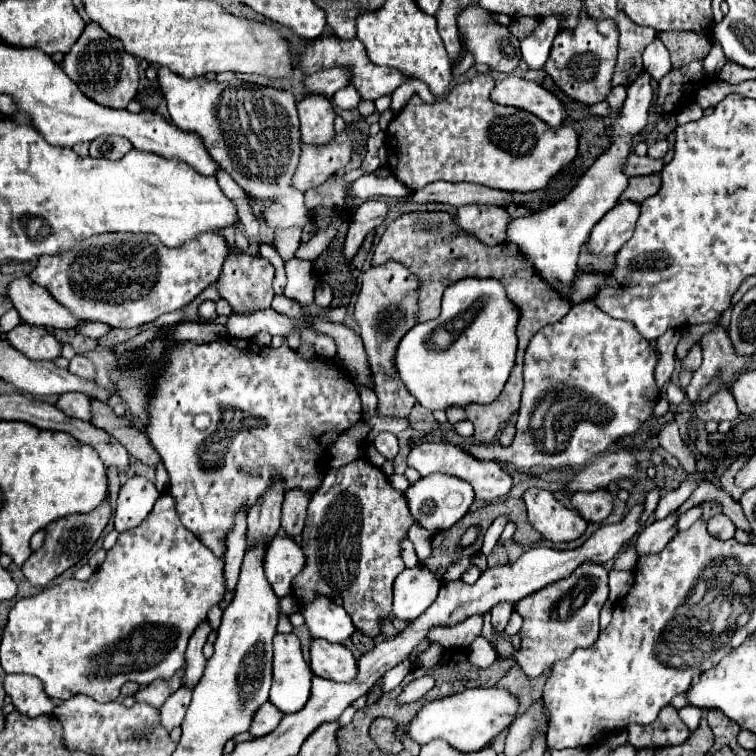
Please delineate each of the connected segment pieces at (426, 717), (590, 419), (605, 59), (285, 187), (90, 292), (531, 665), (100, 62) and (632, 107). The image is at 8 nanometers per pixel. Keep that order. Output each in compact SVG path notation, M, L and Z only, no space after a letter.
M472 688L460 694L434 700L422 706L408 726L408 736L418 744L428 744L430 740L446 740L452 748L460 752L482 750L490 744L502 730L506 730L518 712L518 698L506 688Z
M582 302L556 324L544 326L534 334L524 356L524 390L516 420L516 436L510 446L492 444L460 444L476 460L508 462L516 468L546 466L562 468L572 464L586 464L592 456L604 452L612 442L626 434L634 434L650 416L660 392L654 382L654 368L658 356L648 340L644 340L632 322L616 320L600 312L596 304Z
M582 14L576 30L560 32L556 36L544 70L568 98L582 104L596 104L602 102L604 96L608 96L612 90L610 78L616 66L616 52L616 24L612 24L612 20L594 22L590 16Z
M166 66L158 68L158 82L168 102L170 120L184 132L196 132L204 140L210 158L218 164L220 170L228 172L234 178L234 182L248 194L248 198L256 202L272 202L268 208L264 208L262 214L262 222L268 228L304 228L310 222L310 214L304 206L304 194L296 192L290 186L292 172L296 170L296 160L300 158L300 128L296 116L296 102L290 92L242 82L238 78L232 78L224 84L208 78L186 80Z
M112 232L98 234L82 240L78 246L64 254L40 256L36 268L30 272L30 278L48 288L48 292L66 308L72 308L78 316L88 316L92 322L104 322L112 328L136 328L154 322L158 316L172 312L176 308L192 302L204 288L214 284L222 272L224 256L228 254L226 238L220 234L200 234L200 238L188 240L182 246L168 248L158 236L152 234L128 234L128 232Z
M586 562L568 580L558 580L528 598L518 600L516 612L524 618L520 630L522 644L516 662L522 670L536 678L556 660L572 656L576 648L590 648L598 640L598 614L608 600L608 570L600 564Z
M90 22L72 50L64 56L64 72L96 104L108 108L126 108L138 92L138 60L130 56L118 40L112 40L96 22Z
M644 72L636 84L628 88L628 98L620 110L620 118L616 118L610 134L610 148L604 150L596 162L578 178L578 184L572 188L572 192L558 200L556 204L522 216L508 222L506 228L506 242L514 244L520 254L528 260L532 268L536 268L538 276L542 276L550 286L568 286L576 278L578 272L578 254L580 246L588 240L590 230L594 224L618 202L620 194L628 186L628 176L622 168L626 164L626 158L630 156L630 142L634 136L638 136L644 126L648 124L648 110L652 104L652 88L650 88L650 74Z

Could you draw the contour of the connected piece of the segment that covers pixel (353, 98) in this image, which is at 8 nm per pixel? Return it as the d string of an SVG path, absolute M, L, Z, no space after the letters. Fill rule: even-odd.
M346 86L340 92L336 92L336 96L332 96L332 102L340 110L354 110L354 108L358 108L360 96L353 86Z

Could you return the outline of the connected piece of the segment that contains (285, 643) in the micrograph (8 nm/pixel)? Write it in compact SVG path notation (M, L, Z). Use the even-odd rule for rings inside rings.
M296 634L274 636L272 674L274 684L270 690L270 702L286 714L302 709L310 696L312 670L302 658Z

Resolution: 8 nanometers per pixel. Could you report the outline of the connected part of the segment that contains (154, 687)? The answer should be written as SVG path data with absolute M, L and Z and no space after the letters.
M186 664L180 668L180 672L176 672L172 678L168 680L154 680L152 684L148 684L146 688L140 688L138 694L134 696L136 702L146 702L152 704L154 708L160 708L180 686L182 686L182 676L184 676L184 668Z

